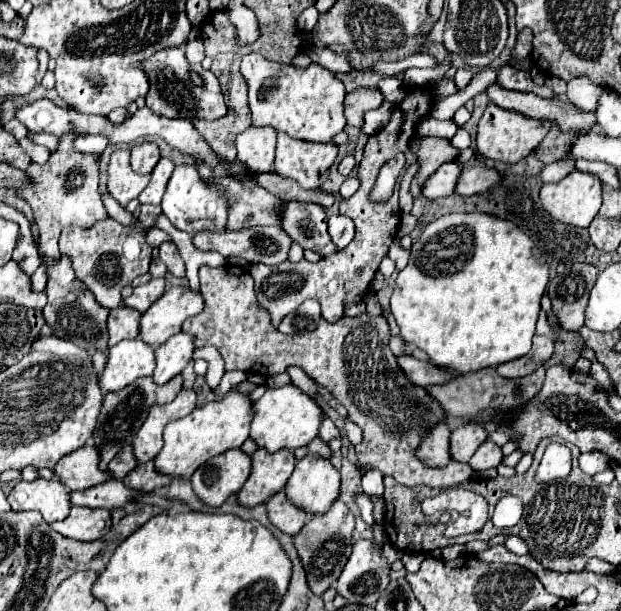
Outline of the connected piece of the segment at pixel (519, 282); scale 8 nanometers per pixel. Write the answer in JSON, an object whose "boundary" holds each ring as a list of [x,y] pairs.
{"boundary":[[[448,213],[442,215],[440,219],[428,223],[420,235],[420,239],[412,245],[410,251],[410,263],[406,269],[402,269],[398,273],[396,285],[394,285],[394,293],[390,299],[390,309],[396,317],[396,323],[400,327],[400,337],[406,343],[416,345],[418,349],[426,351],[428,357],[440,365],[440,367],[448,367],[454,369],[456,373],[464,375],[464,373],[472,373],[472,371],[480,371],[484,367],[498,367],[506,361],[514,361],[522,355],[526,355],[532,347],[532,337],[534,337],[534,327],[536,327],[536,319],[538,319],[538,311],[540,311],[540,299],[546,291],[548,285],[548,265],[544,261],[544,257],[538,253],[534,241],[520,231],[514,223],[508,223],[506,219],[498,219],[492,215],[484,215],[484,213]]]}

